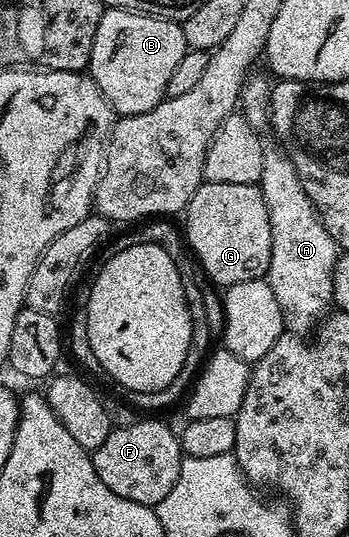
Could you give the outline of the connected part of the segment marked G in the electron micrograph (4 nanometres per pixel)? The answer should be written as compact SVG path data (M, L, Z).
M203 181L186 206L185 218L184 237L189 249L200 267L201 273L205 277L207 274L219 286L218 288L240 284L244 280L266 278L269 275L272 260L272 224L268 216L268 204L257 185L216 184Z

